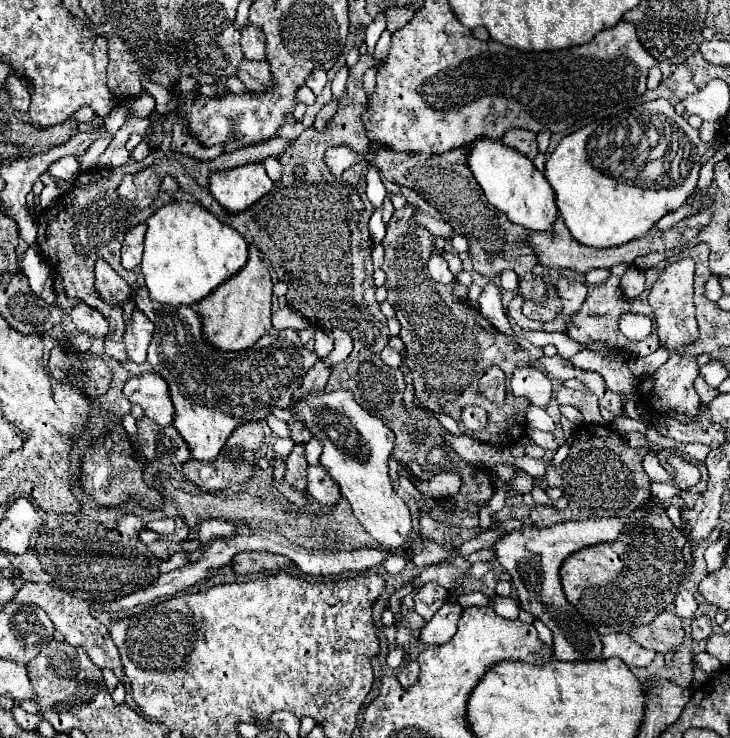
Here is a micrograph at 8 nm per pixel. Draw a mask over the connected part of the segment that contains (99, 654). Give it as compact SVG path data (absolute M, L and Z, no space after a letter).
M25 582L21 586L21 590L11 598L11 602L17 602L17 604L35 604L39 608L43 608L49 616L49 620L53 622L55 630L61 632L65 636L65 640L73 646L81 646L87 650L89 658L97 664L97 666L107 666L111 668L117 678L123 682L123 666L121 666L121 658L119 658L119 652L117 648L113 646L111 642L111 636L109 636L109 630L105 624L101 624L99 618L93 616L93 610L89 608L89 604L81 598L75 598L71 596L69 592L65 590L59 590L51 584L35 584L35 582Z

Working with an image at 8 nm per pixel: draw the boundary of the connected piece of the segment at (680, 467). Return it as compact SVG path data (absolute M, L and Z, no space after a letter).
M678 455L670 456L668 458L668 463L675 470L673 482L677 484L677 488L679 488L679 490L689 490L689 488L693 488L693 486L699 482L699 476L701 476L701 474L699 474L697 466L689 464L689 462Z

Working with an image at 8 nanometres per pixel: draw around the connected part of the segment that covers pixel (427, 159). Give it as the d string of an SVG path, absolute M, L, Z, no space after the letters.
M333 146L325 154L325 164L329 166L333 176L341 176L343 170L347 170L349 166L353 166L361 160L373 162L373 166L377 166L377 170L389 182L415 190L425 202L429 202L431 206L437 208L437 212L443 216L443 220L447 224L451 224L457 234L467 238L469 254L471 254L473 266L479 274L491 278L491 276L501 274L505 268L509 268L519 276L521 286L537 286L537 282L533 280L533 274L531 274L533 256L529 256L529 252L525 252L525 248L517 248L517 244L513 244L513 240L517 240L517 236L525 236L527 228L513 224L505 214L493 214L495 208L491 204L487 204L487 200L481 196L481 186L477 184L471 170L467 168L467 156L469 156L467 146L439 154L439 156L405 154L405 152L395 152L391 148L385 148L385 146L379 146L377 152L367 152L363 156L363 154L355 154L347 146Z

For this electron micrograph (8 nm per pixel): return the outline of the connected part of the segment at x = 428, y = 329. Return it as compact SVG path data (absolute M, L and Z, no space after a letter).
M413 206L395 210L383 238L385 262L381 270L387 274L387 300L393 304L401 324L401 340L407 348L407 366L413 372L415 396L429 410L447 414L455 420L459 420L463 406L477 404L485 408L489 424L485 430L477 432L477 440L489 446L513 446L527 436L525 412L529 400L513 396L507 386L505 404L493 406L481 398L477 382L491 366L499 366L507 374L507 380L511 380L515 368L533 364L531 356L525 348L519 348L511 336L495 330L475 308L467 306L463 300L455 300L451 296L451 286L441 286L429 276L427 260L433 250L433 240L435 238L415 222Z

